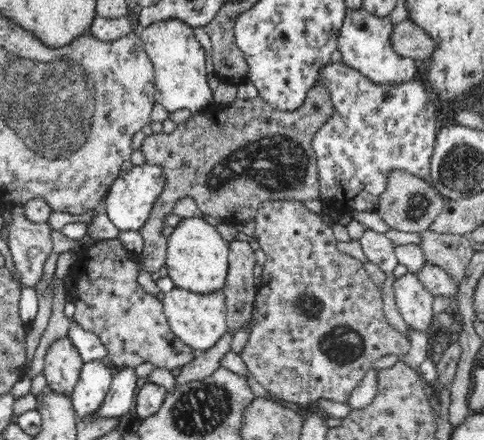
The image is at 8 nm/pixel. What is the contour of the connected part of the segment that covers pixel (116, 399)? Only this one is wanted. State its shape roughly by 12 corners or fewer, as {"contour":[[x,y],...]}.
{"contour":[[123,368],[100,408],[85,420],[123,419],[135,403],[138,378]]}

